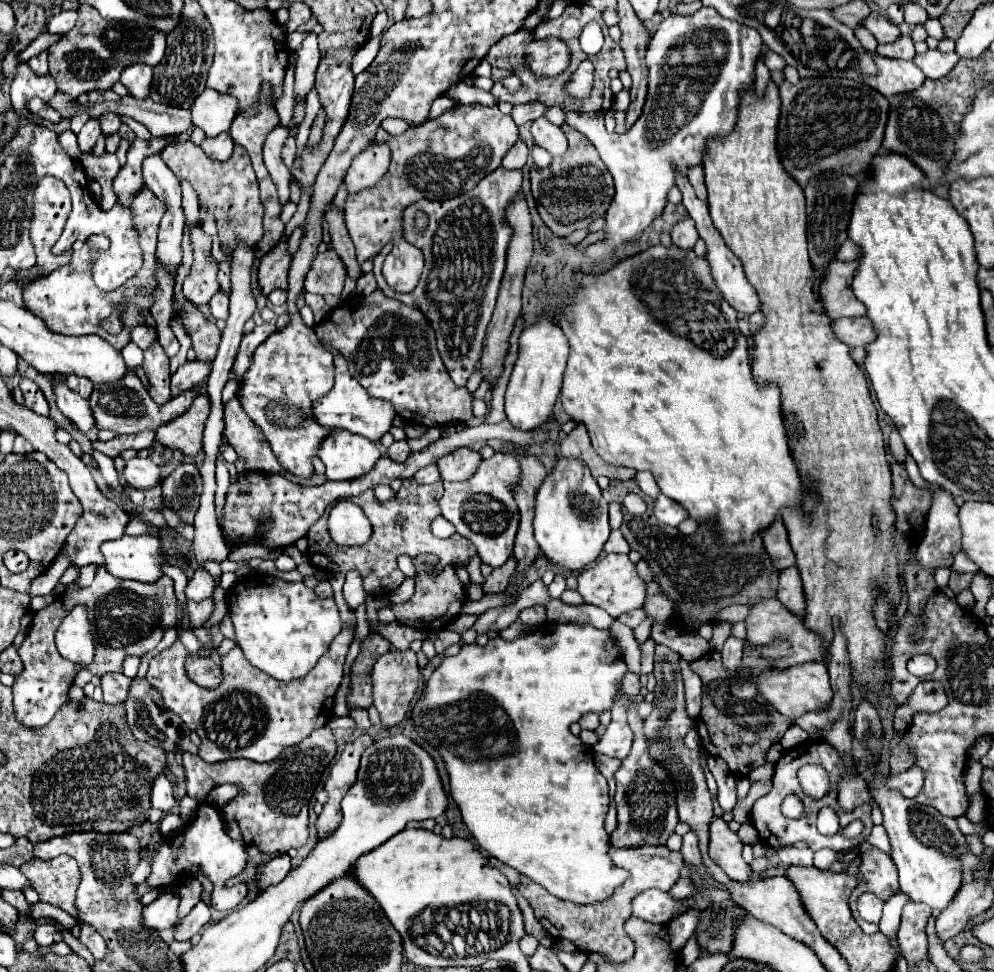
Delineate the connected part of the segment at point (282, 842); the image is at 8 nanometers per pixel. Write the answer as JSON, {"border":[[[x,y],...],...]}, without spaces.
{"border":[[[322,726],[314,730],[302,744],[294,748],[286,748],[278,760],[272,760],[268,764],[252,762],[246,758],[234,758],[224,760],[216,764],[206,764],[200,756],[192,756],[184,752],[184,770],[186,770],[186,788],[188,796],[194,800],[200,800],[200,786],[208,786],[204,792],[208,792],[212,786],[220,784],[234,784],[242,788],[242,792],[230,800],[222,808],[224,820],[236,820],[244,842],[248,850],[248,870],[240,876],[228,880],[228,886],[246,882],[250,884],[256,868],[270,862],[274,856],[286,854],[290,848],[300,848],[308,840],[308,802],[314,794],[316,784],[320,782],[320,776],[324,768],[332,762],[336,756],[336,742],[332,736],[332,730],[328,726]]]}

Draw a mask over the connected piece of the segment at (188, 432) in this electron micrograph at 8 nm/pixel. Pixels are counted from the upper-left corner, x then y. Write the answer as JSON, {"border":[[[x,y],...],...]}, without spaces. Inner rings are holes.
{"border":[[[200,394],[188,412],[174,418],[164,428],[158,428],[156,440],[172,450],[180,450],[186,456],[196,458],[202,452],[202,432],[208,414],[210,400],[206,400],[206,394]]]}

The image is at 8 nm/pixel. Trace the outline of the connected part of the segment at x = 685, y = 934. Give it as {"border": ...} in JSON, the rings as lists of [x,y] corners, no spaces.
{"border":[[[690,910],[678,918],[674,918],[668,924],[668,934],[670,934],[670,948],[672,952],[680,952],[684,948],[684,944],[688,942],[688,938],[692,936],[696,924],[698,924],[700,914],[696,910]]]}

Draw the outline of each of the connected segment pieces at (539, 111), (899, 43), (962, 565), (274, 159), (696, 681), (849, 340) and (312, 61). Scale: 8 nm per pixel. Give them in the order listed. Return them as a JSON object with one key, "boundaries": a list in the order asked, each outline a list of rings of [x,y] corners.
{"boundaries":[[[[528,102],[528,104],[518,104],[512,110],[512,118],[516,122],[516,126],[522,126],[526,122],[534,122],[536,118],[544,116],[546,106],[542,102]]],[[[900,36],[892,44],[880,44],[876,52],[880,56],[886,56],[886,58],[902,58],[902,60],[912,60],[914,54],[916,54],[910,36]]],[[[960,552],[958,556],[956,556],[956,560],[954,560],[954,568],[958,570],[958,572],[978,572],[978,566],[974,564],[974,562],[970,562],[968,560],[968,556],[966,556],[966,552]]],[[[278,126],[274,128],[266,142],[264,142],[264,164],[274,180],[274,184],[278,186],[278,194],[280,194],[280,206],[284,206],[284,172],[280,172],[280,152],[282,152],[282,144],[288,138],[288,130]]],[[[680,658],[680,668],[682,668],[682,676],[684,676],[684,688],[686,688],[686,710],[696,720],[696,716],[700,712],[702,680],[692,672],[690,664],[684,658]]],[[[862,316],[862,318],[842,318],[842,320],[834,320],[832,330],[850,348],[866,346],[872,340],[876,340],[874,326],[870,324],[870,320],[866,316]]],[[[308,34],[300,50],[296,50],[296,64],[294,64],[294,98],[296,100],[306,100],[308,92],[312,90],[318,62],[320,62],[318,40],[314,34]]]]}

